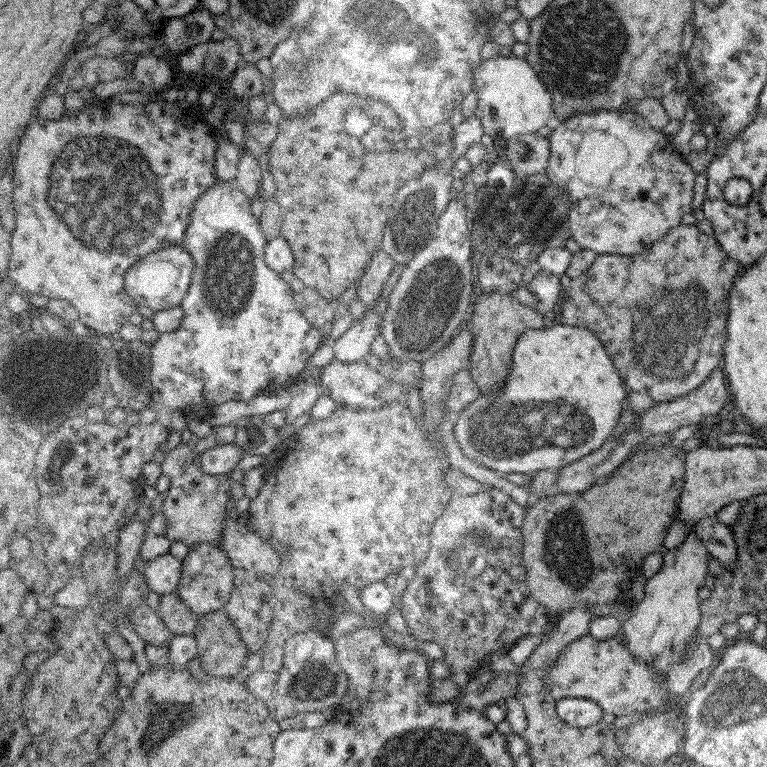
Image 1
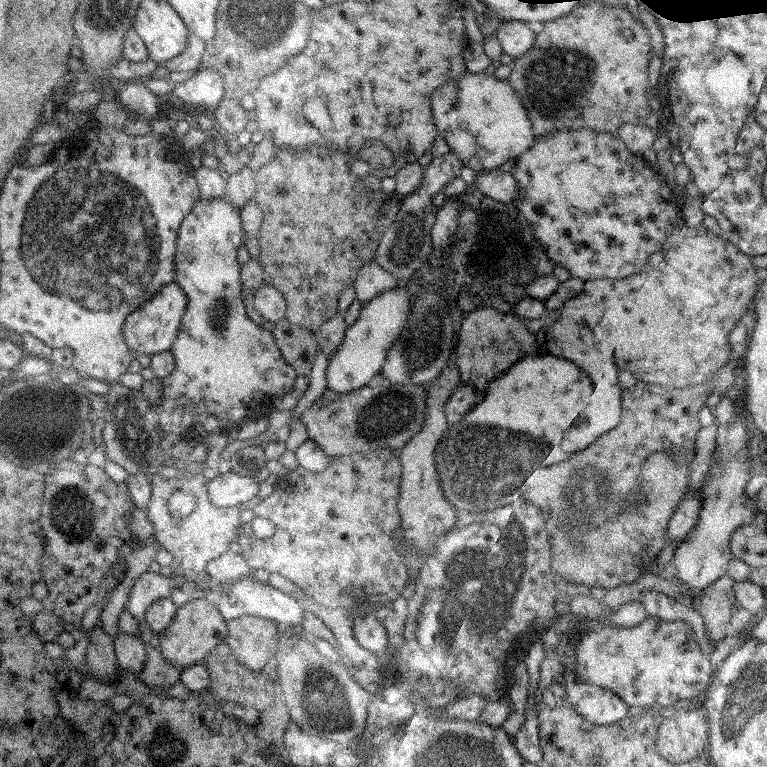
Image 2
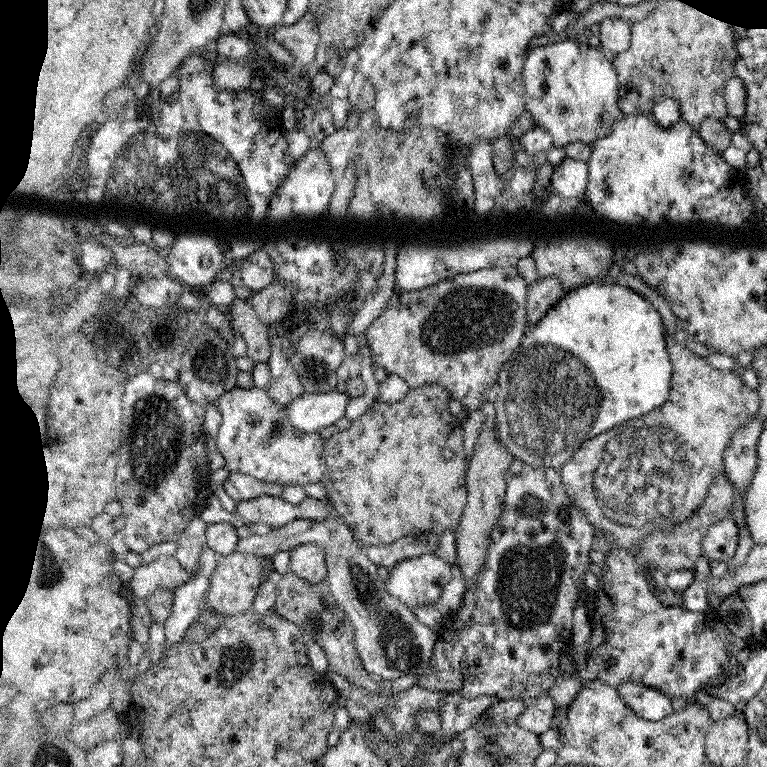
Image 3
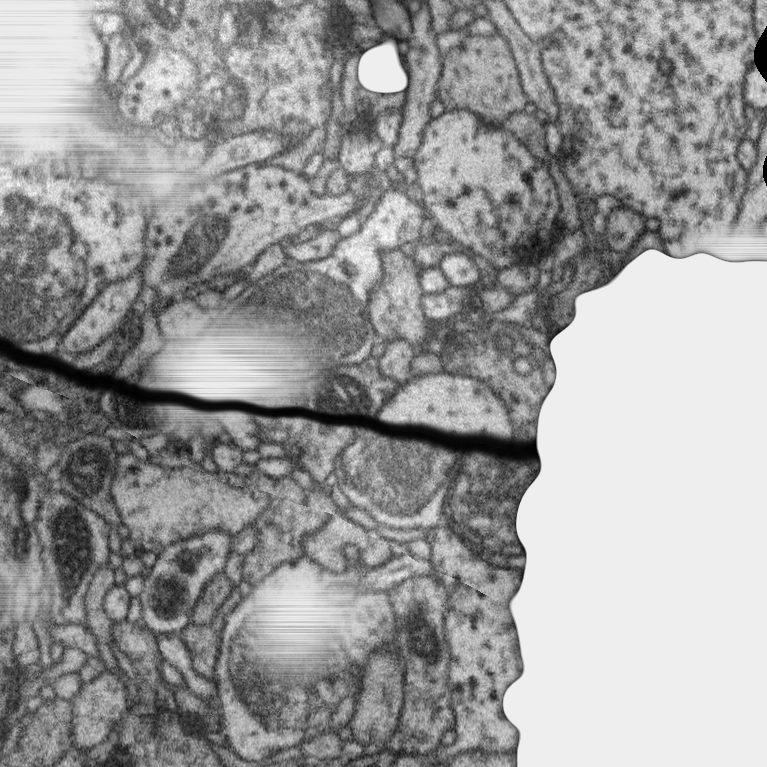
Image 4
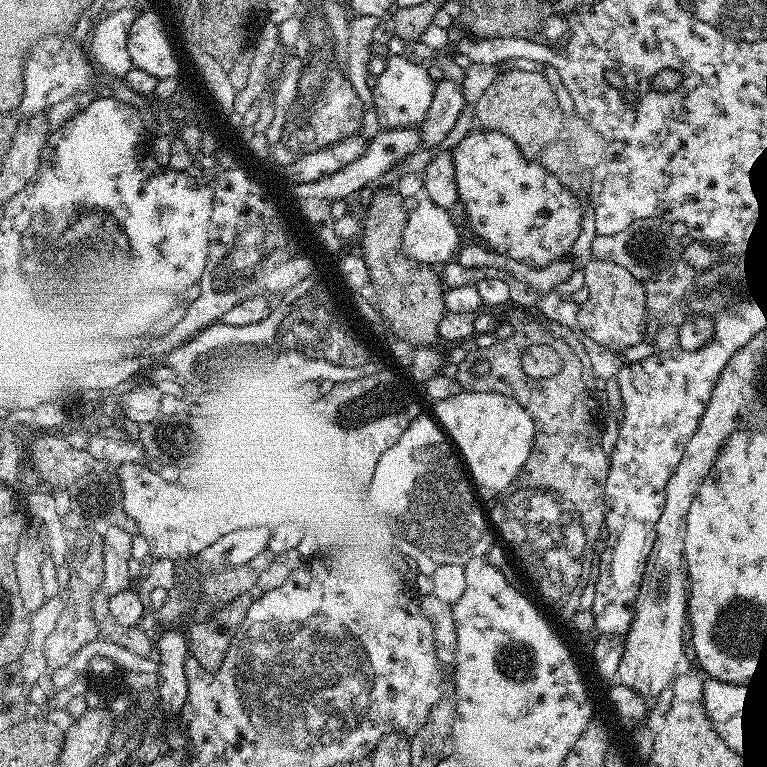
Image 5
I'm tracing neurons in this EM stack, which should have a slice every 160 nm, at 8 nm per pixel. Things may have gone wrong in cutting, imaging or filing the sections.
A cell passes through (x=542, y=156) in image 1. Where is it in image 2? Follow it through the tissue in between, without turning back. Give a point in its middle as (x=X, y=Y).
(x=502, y=187)

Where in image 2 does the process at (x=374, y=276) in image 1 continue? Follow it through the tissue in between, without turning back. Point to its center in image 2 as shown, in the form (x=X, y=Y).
(x=372, y=279)

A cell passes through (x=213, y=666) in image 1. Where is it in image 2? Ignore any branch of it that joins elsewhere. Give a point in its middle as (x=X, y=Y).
(x=232, y=682)

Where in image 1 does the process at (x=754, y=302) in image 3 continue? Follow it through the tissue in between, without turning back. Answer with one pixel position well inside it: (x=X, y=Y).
(x=663, y=314)

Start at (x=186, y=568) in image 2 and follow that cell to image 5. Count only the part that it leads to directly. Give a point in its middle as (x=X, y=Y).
(x=180, y=523)

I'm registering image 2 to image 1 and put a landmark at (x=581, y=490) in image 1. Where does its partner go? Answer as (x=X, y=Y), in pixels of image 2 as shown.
(x=596, y=480)

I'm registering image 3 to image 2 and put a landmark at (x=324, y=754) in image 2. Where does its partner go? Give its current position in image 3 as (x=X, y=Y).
(x=381, y=692)

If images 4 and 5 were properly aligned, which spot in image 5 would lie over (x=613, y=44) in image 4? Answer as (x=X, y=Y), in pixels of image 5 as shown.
(x=658, y=76)

